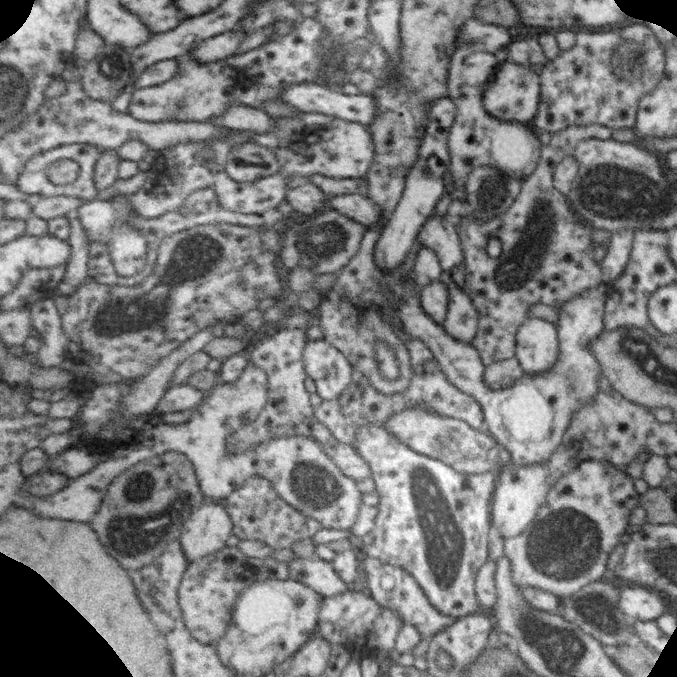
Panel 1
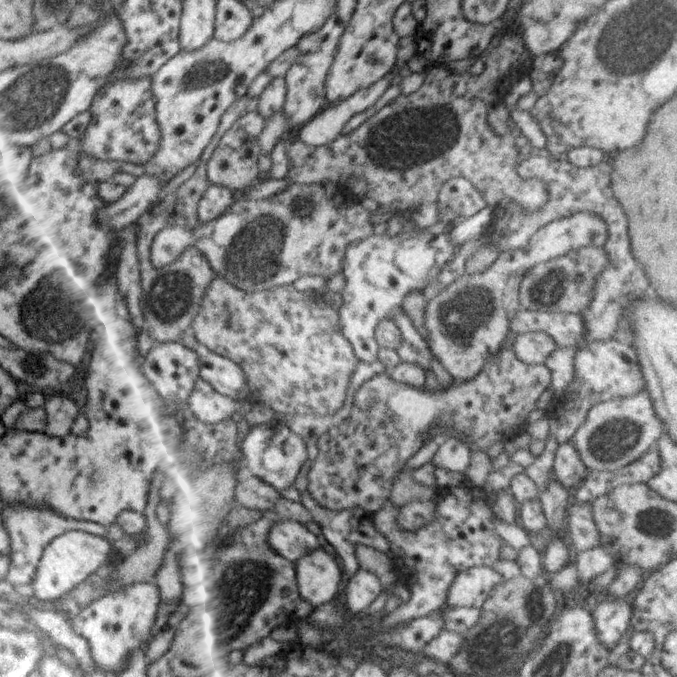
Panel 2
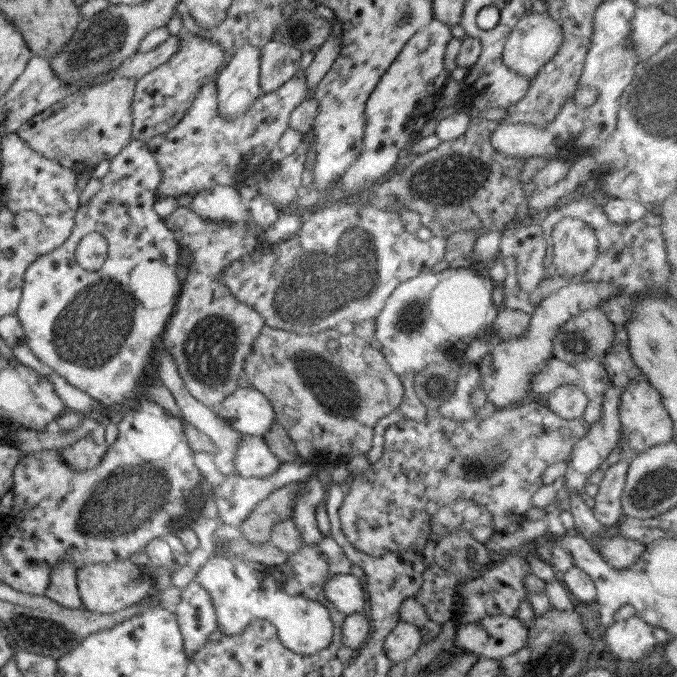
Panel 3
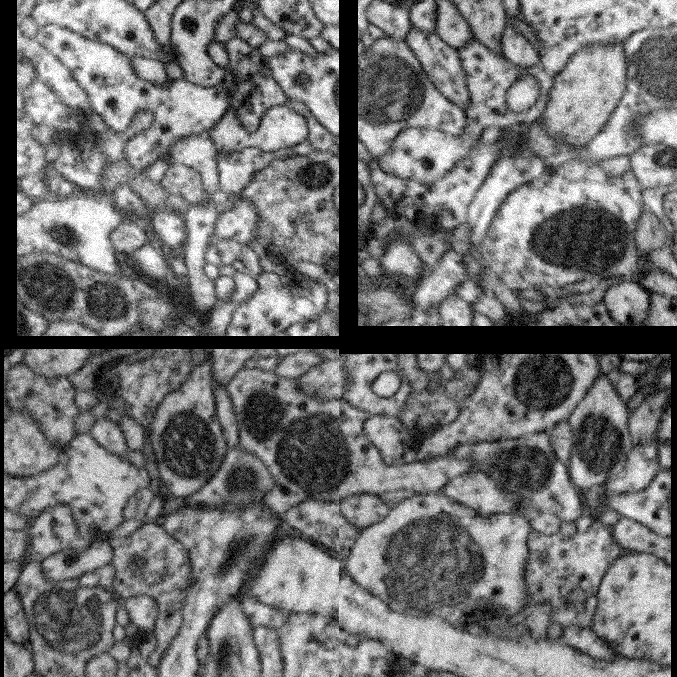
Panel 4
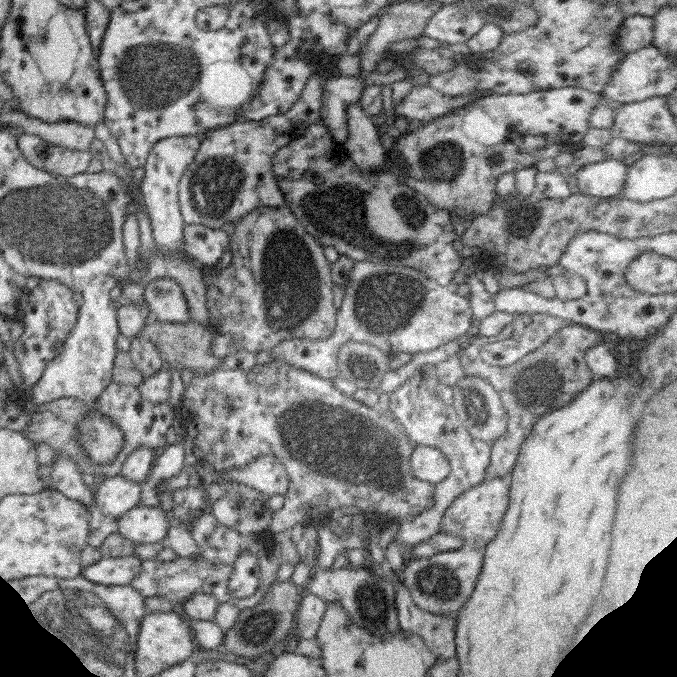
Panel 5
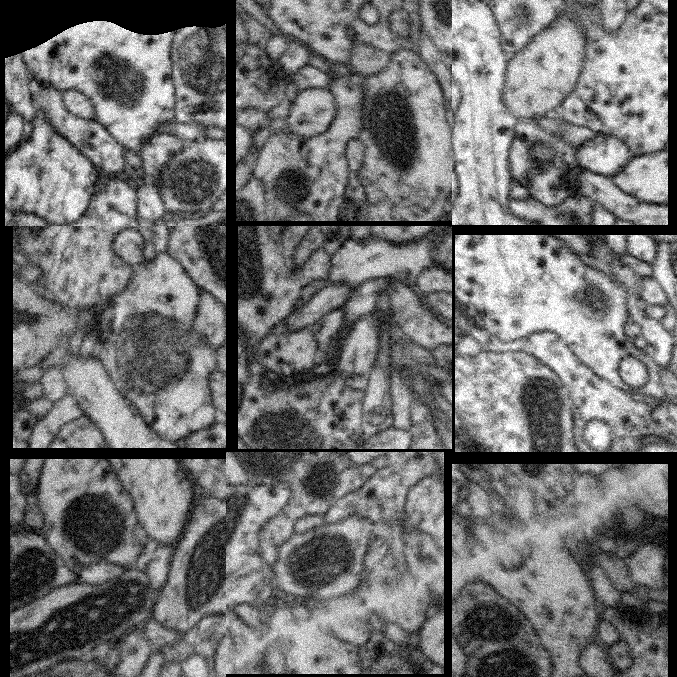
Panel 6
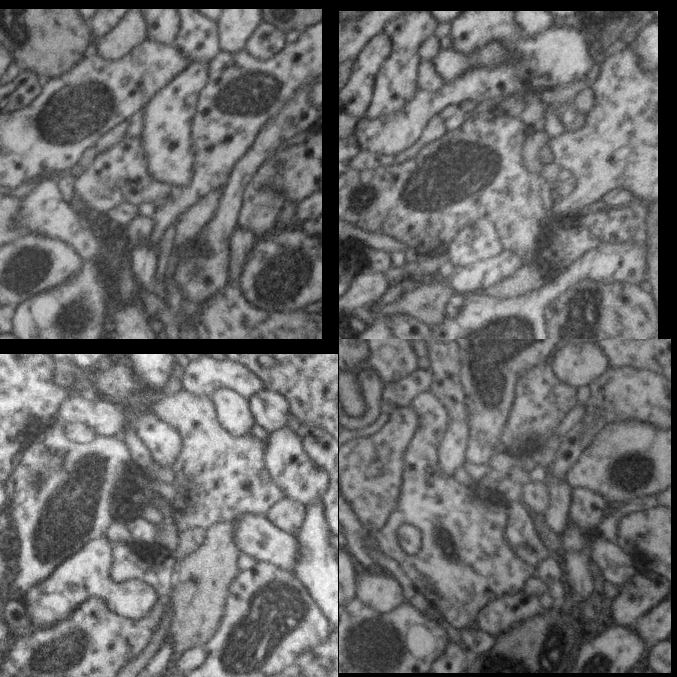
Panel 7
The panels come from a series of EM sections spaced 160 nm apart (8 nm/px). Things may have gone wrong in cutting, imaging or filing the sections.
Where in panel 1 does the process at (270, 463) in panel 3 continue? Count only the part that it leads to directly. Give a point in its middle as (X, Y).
(439, 234)

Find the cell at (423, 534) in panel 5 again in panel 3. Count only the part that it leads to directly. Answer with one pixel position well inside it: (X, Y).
(589, 377)

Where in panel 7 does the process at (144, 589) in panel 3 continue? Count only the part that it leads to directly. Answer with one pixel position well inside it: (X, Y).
(85, 575)

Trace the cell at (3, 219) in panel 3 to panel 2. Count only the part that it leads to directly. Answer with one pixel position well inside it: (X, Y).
(0, 253)

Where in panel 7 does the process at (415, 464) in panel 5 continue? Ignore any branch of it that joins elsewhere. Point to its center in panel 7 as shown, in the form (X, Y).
(578, 365)

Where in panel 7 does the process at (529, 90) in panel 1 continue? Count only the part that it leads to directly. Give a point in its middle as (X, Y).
(65, 322)

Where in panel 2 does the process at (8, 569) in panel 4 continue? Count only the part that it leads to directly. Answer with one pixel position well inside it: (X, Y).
(612, 621)

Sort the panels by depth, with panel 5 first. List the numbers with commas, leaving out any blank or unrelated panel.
5, 3, 2, 7, 1, 6, 4

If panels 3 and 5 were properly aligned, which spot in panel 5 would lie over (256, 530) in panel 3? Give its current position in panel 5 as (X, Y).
(127, 338)

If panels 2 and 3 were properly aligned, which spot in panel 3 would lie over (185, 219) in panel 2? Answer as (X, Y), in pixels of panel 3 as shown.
(230, 257)

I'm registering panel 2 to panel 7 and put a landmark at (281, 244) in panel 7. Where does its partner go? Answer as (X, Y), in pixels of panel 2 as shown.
(251, 220)

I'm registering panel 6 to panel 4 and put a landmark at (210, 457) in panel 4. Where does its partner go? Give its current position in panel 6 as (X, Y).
(299, 542)

